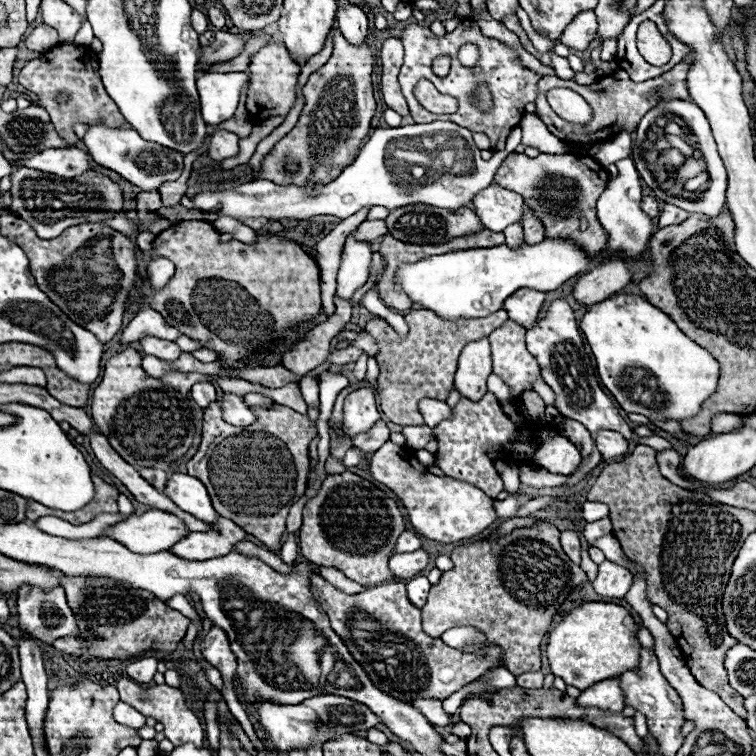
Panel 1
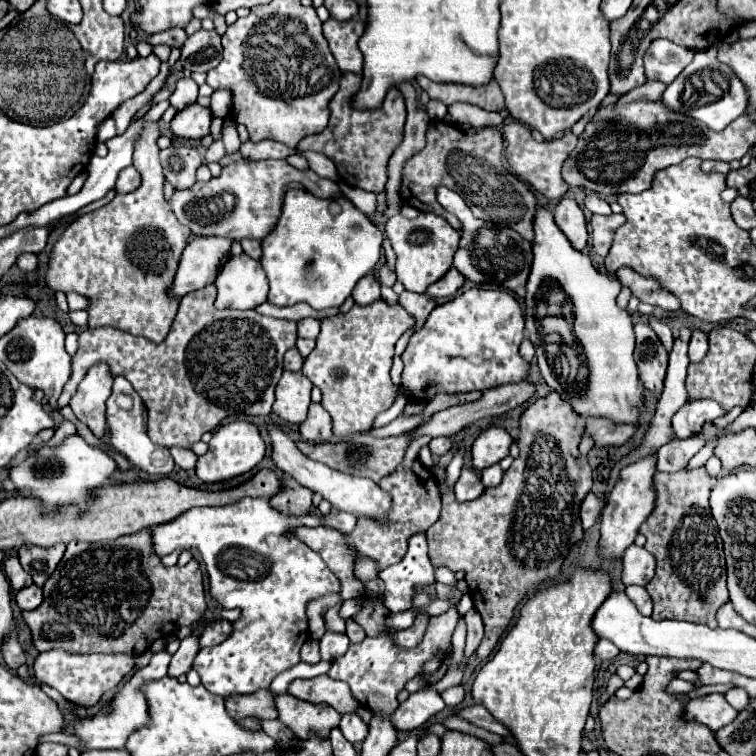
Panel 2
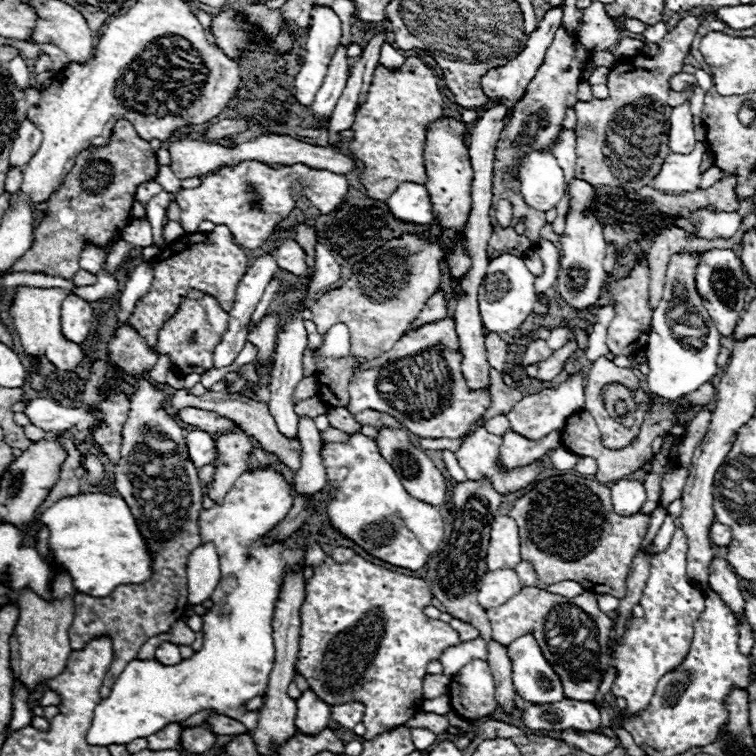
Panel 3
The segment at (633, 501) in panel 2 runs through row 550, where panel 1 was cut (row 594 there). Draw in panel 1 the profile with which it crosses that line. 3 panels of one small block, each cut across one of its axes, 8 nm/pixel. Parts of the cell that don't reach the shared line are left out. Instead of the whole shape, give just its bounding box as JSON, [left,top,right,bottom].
[592,560,632,598]

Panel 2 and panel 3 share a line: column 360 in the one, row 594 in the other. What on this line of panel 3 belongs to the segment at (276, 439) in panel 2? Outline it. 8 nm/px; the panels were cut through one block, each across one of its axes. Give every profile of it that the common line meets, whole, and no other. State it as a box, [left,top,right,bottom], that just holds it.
[478,568,522,608]

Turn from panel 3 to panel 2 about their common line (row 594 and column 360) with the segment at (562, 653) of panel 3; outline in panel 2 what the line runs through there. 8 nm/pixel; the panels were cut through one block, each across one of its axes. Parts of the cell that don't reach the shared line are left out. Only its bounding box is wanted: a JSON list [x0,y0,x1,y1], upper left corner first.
[294,436,440,632]

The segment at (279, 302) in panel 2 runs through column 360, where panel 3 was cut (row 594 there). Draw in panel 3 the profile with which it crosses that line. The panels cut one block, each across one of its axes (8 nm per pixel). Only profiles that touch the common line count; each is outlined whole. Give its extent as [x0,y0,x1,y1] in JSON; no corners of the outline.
[88,468,304,746]

